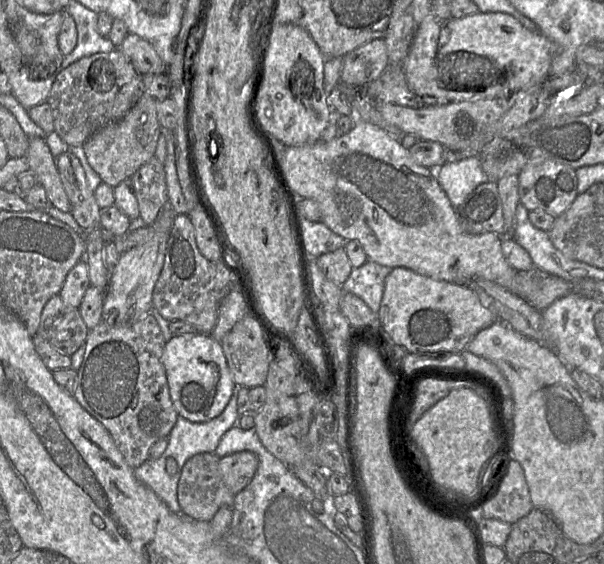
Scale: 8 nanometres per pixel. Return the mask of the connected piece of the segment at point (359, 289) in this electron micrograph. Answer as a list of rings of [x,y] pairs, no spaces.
[[[368,260],[358,268],[353,268],[350,276],[341,285],[344,292],[350,292],[361,298],[374,313],[378,313],[384,292],[384,282],[393,268]]]

